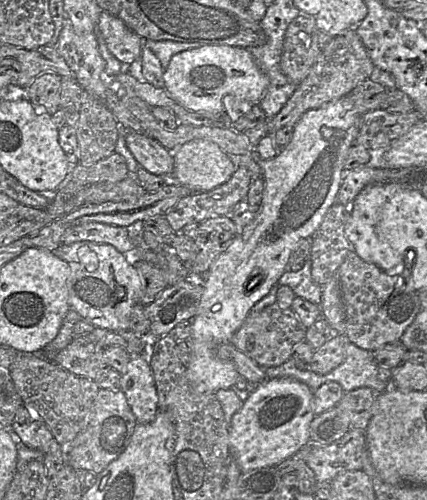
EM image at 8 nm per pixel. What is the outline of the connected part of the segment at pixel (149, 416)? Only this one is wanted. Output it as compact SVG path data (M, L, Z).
M130 356L120 378L120 390L125 394L137 423L146 424L155 419L158 396L150 363L142 356Z

